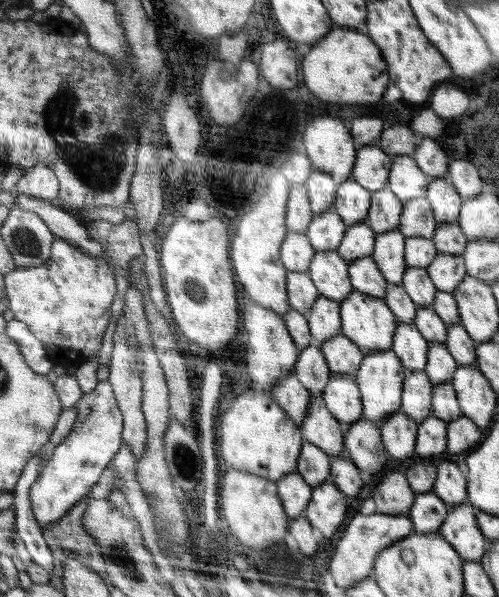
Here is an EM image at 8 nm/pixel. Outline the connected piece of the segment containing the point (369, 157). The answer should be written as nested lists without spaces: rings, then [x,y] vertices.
[[[377,145],[365,146],[356,154],[352,178],[369,192],[377,192],[387,186],[392,162]]]

